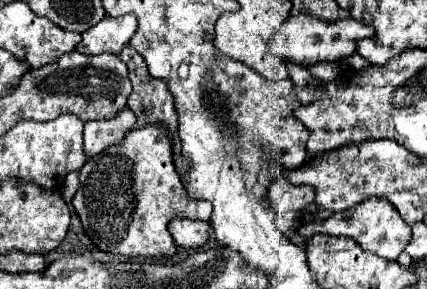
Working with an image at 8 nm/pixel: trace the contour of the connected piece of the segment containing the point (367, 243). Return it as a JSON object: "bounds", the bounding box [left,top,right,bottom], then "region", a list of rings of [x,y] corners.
{"bounds":[298,197,410,259],"region":[[[372,197],[368,201],[362,201],[358,205],[354,205],[352,209],[346,209],[344,213],[334,213],[330,219],[326,221],[318,221],[318,223],[308,223],[302,225],[298,231],[302,237],[312,237],[318,233],[324,235],[336,235],[336,237],[352,237],[362,249],[372,251],[384,259],[398,259],[398,255],[404,251],[404,247],[410,241],[410,227],[402,221],[402,217],[396,213],[396,207],[390,201]]]}

